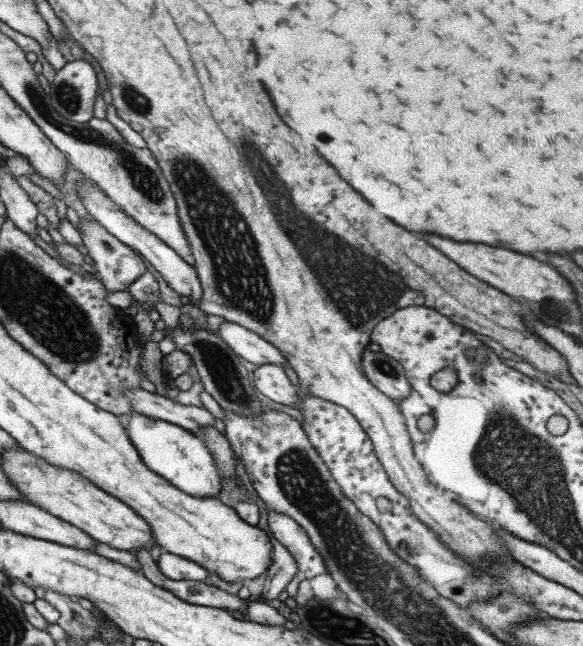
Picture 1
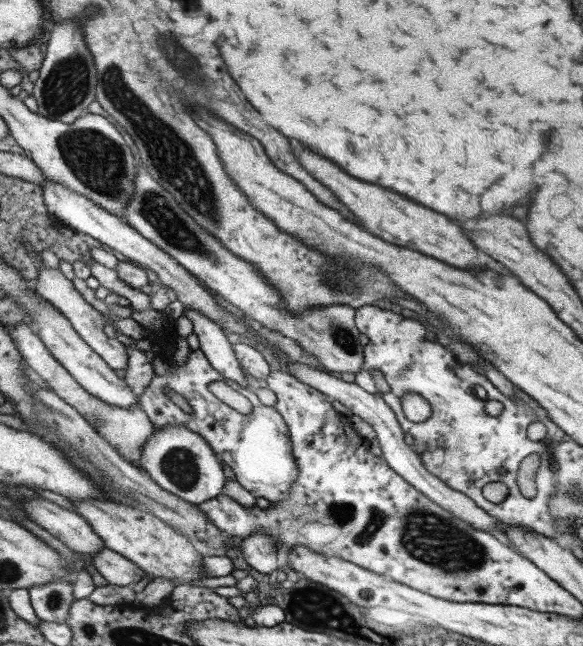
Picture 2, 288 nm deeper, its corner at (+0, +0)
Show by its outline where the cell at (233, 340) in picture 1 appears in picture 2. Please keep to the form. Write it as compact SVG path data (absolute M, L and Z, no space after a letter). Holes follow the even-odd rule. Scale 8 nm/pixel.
M287 362L287 366L283 368L287 374L295 376L295 380L319 390L321 394L329 396L329 400L337 400L341 402L345 408L349 408L355 416L359 416L363 422L367 422L373 430L375 430L375 440L379 440L379 448L381 448L381 458L385 460L387 468L391 468L401 480L405 480L409 486L413 486L417 492L421 492L425 498L429 498L433 504L437 504L437 508L443 508L445 512L449 512L451 516L467 522L467 526L471 526L473 530L481 530L481 532L487 532L495 538L501 540L501 532L499 532L499 522L493 518L493 516L487 516L479 506L475 506L467 496L463 496L461 492L455 492L451 488L447 488L441 480L437 480L433 474L429 474L423 464L421 464L421 458L419 454L413 452L411 446L407 446L403 442L403 430L395 418L395 412L389 408L389 404L385 404L385 400L379 396L379 394L369 394L367 390L363 390L361 386L357 386L355 382L343 382L343 380L337 380L333 378L331 374L325 374L321 370L315 370L315 368L309 368L305 364L299 364L299 362Z

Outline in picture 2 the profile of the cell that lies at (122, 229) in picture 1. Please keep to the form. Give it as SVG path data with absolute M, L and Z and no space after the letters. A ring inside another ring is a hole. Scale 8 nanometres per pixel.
M193 308L183 310L183 316L193 322L193 332L199 340L199 350L205 354L213 370L217 370L223 380L231 380L237 382L241 388L247 388L247 380L243 376L245 372L223 334L223 328Z

